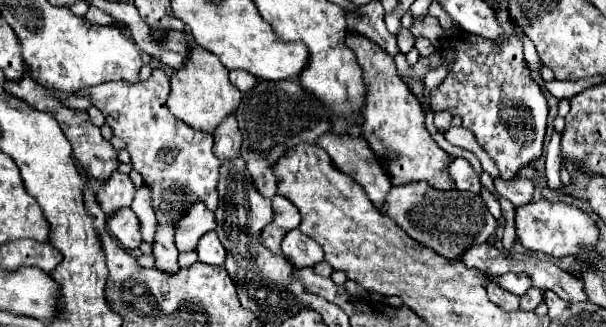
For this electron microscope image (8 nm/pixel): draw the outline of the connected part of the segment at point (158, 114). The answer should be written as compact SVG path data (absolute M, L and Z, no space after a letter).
M160 68L152 70L150 78L138 82L138 86L106 82L76 92L76 96L88 96L92 106L96 106L104 114L106 124L112 128L114 136L126 142L126 150L132 158L132 168L142 174L144 184L152 192L152 208L158 220L152 244L156 268L174 274L176 270L180 270L178 248L174 244L174 226L194 202L204 202L208 210L216 210L216 182L220 160L212 152L212 134L194 130L170 114L166 106L168 94L170 78Z

